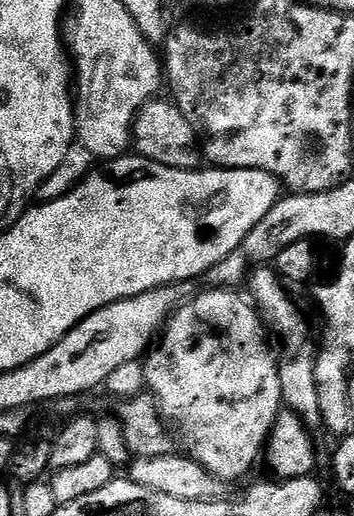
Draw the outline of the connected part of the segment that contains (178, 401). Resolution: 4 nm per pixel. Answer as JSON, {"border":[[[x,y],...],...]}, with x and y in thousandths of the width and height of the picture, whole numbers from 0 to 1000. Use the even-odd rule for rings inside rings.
{"border":[[[621,554],[588,562],[548,581],[525,579],[466,622],[438,672],[404,698],[410,750],[486,835],[511,843],[520,882],[562,895],[610,930],[644,934],[686,928],[726,891],[732,899],[740,890],[777,818],[799,797],[794,709],[785,684],[771,684],[760,669],[754,630],[723,595],[689,572],[681,576],[678,564]]]}

